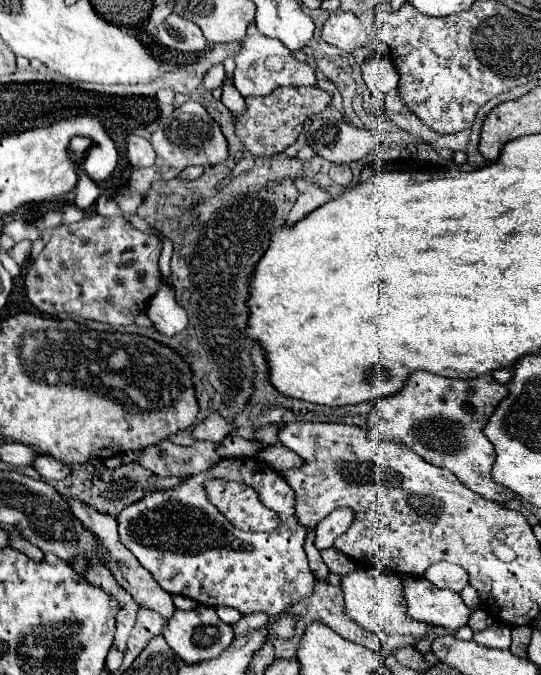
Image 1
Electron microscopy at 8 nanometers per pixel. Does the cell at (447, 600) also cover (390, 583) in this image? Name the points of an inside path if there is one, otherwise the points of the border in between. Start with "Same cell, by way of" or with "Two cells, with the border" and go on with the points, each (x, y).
Two cells, with the border (402, 576), (402, 593), (403, 597), (405, 598), (405, 605), (409, 617), (415, 618), (420, 622), (425, 622), (430, 626)

